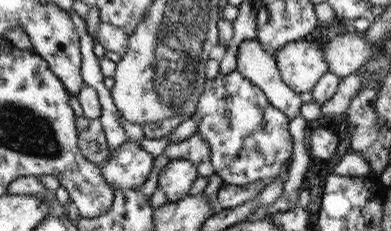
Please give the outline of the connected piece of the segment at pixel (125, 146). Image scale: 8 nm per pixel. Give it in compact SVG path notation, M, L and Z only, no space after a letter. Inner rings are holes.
M126 141L109 154L101 169L112 191L138 189L153 173L154 157L138 142Z

